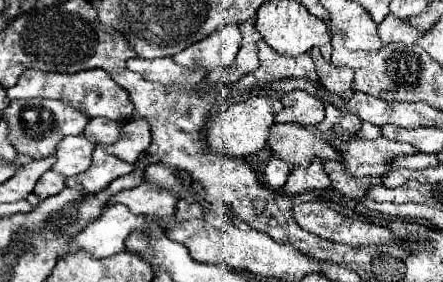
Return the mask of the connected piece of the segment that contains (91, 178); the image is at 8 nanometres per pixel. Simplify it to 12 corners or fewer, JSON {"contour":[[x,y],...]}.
{"contour":[[96,145],[92,165],[66,185],[84,193],[106,189],[132,173],[132,163]]}

